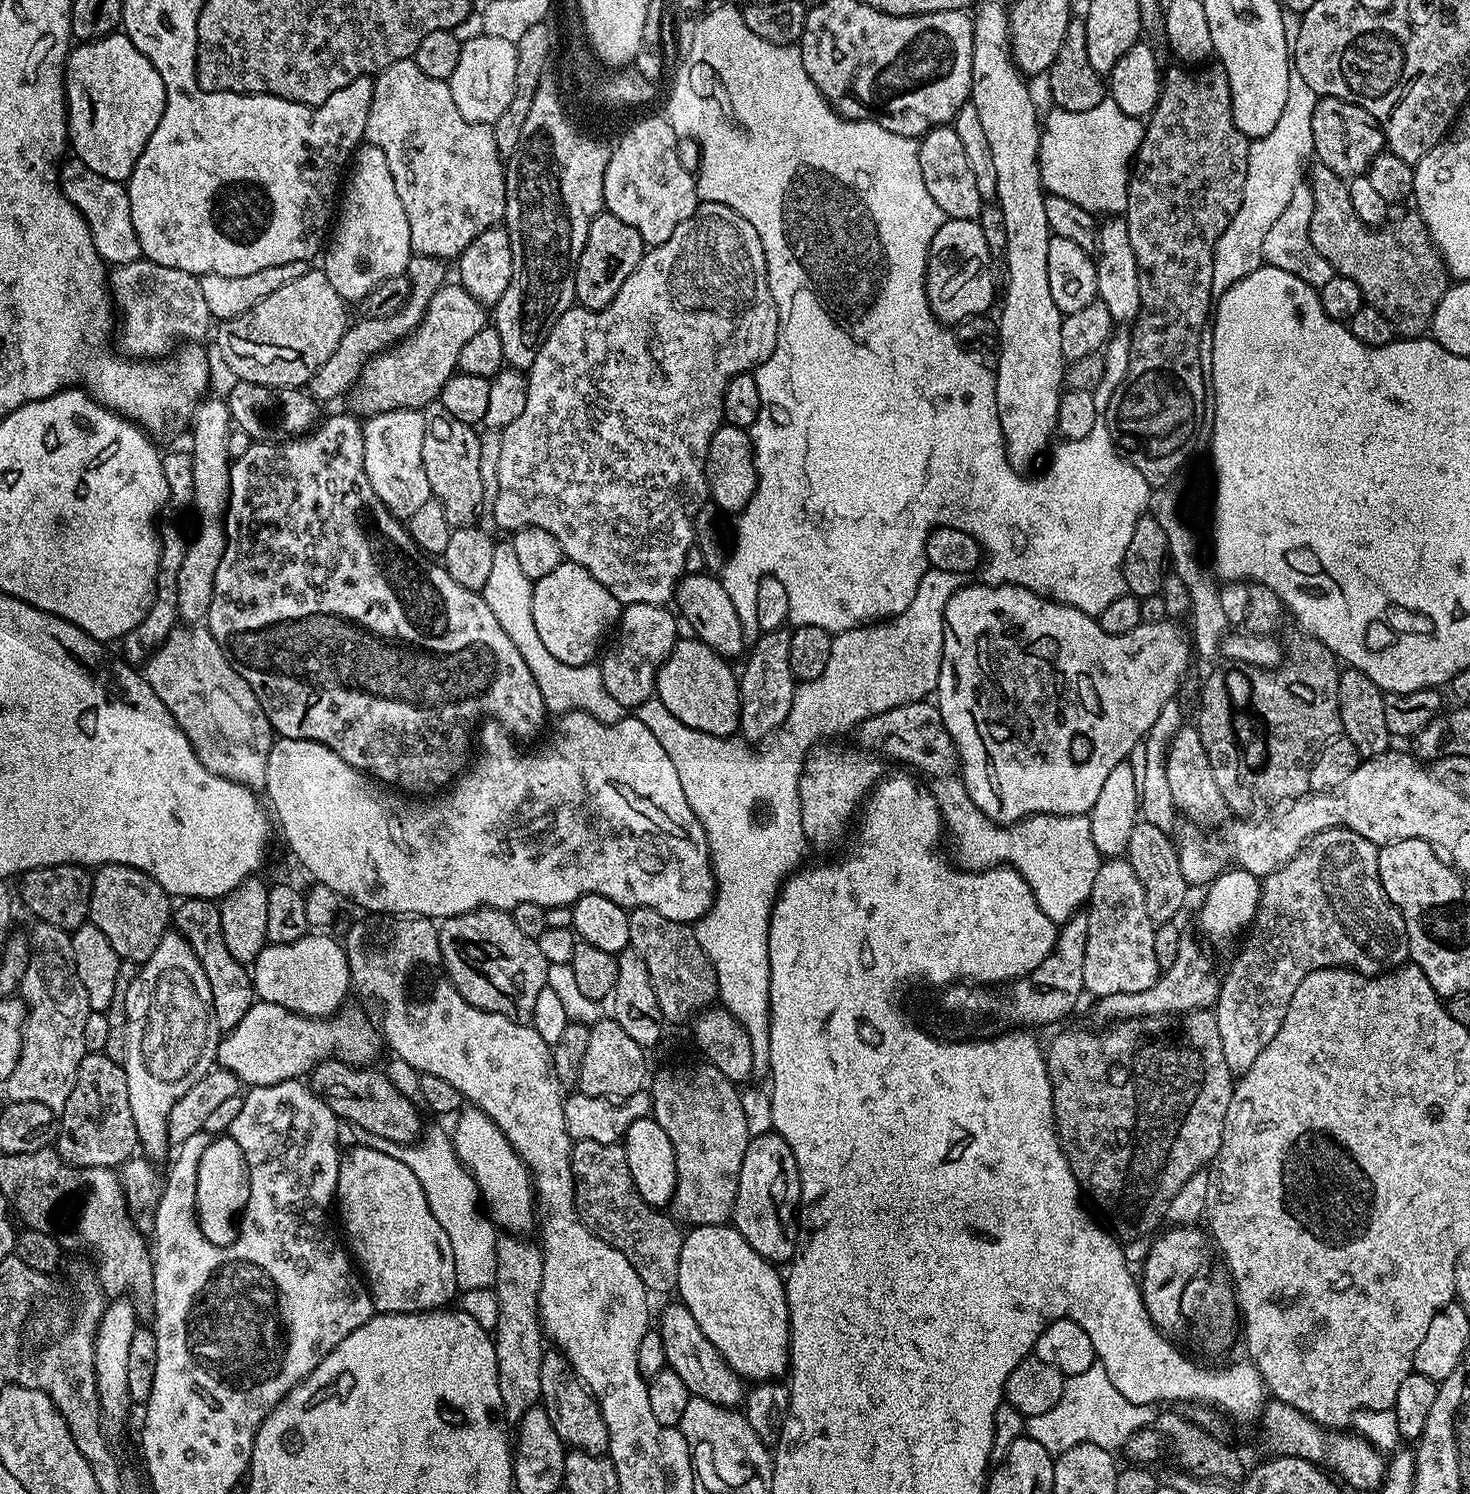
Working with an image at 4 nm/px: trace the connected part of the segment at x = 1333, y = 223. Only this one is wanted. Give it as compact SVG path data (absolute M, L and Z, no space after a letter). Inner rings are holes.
M1316 162L1311 165L1310 176L1312 172L1312 180L1310 179L1310 187L1314 194L1316 205L1314 206L1314 218L1310 218L1310 242L1314 246L1314 250L1318 250L1318 254L1322 254L1322 258L1326 258L1326 262L1330 262L1333 273L1337 276L1345 276L1350 278L1358 286L1358 290L1362 290L1364 295L1364 303L1374 306L1374 310L1378 310L1392 324L1392 331L1400 338L1420 338L1431 329L1432 319L1434 318L1434 310L1438 310L1438 302L1442 302L1442 298L1446 294L1446 290L1450 287L1450 277L1448 267L1444 265L1444 260L1440 253L1436 251L1436 247L1432 244L1432 239L1428 236L1428 231L1424 225L1424 219L1420 217L1420 213L1415 210L1409 210L1404 217L1401 218L1400 224L1385 223L1383 226L1373 226L1362 222L1362 218L1358 218L1358 214L1354 214L1354 205L1350 202L1350 190L1348 189L1348 180L1340 177L1332 170L1327 169L1322 163Z

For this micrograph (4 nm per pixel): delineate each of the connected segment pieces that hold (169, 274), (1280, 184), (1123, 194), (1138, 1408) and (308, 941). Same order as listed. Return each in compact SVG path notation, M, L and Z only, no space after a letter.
M143 258L129 264L117 264L110 272L110 291L118 313L118 348L129 358L160 358L171 353L178 342L204 342L213 331L214 321L210 310L206 310L200 281L186 270L174 270L174 266L158 266L158 262Z
M1293 71L1292 91L1286 98L1282 118L1278 118L1278 123L1274 125L1274 130L1270 130L1270 134L1249 143L1246 190L1242 194L1242 206L1238 206L1238 214L1234 214L1230 226L1226 226L1222 238L1218 238L1214 250L1213 293L1230 290L1230 286L1261 267L1266 234L1270 226L1278 222L1282 210L1286 210L1294 190L1302 183L1303 176L1300 175L1303 172L1305 175L1306 165L1313 159L1315 148L1311 115L1314 114L1317 99L1314 90L1306 86L1302 74Z
M1111 98L1090 110L1052 113L1042 120L1038 146L1040 184L1045 193L1070 198L1093 214L1124 214L1128 210L1128 177L1144 137L1145 125L1126 114Z
M1097 1362L1094 1366L1090 1366L1090 1370L1086 1370L1086 1374L1074 1374L1065 1379L1062 1398L1058 1398L1058 1402L1054 1406L1050 1406L1050 1410L1046 1410L1046 1414L1027 1417L1026 1435L1034 1442L1040 1443L1055 1458L1066 1450L1070 1450L1070 1446L1079 1444L1093 1444L1109 1450L1123 1449L1131 1435L1144 1428L1153 1427L1157 1420L1157 1405L1126 1402L1126 1398L1122 1398L1122 1394L1118 1394L1118 1386L1114 1386L1104 1365Z
M309 934L298 938L298 942L285 944L265 944L258 958L250 965L252 986L259 999L274 1002L274 1006L282 1006L291 1012L303 1016L332 1016L345 1007L348 988L352 984L352 975L348 969L348 959L344 953L343 943L339 939L331 940L328 934Z

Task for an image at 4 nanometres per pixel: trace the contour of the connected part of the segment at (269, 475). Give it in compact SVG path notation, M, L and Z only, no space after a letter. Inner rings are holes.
M347 415L328 416L325 420L323 417L311 432L303 436L285 439L283 442L254 442L246 451L246 454L237 456L231 461L230 482L232 483L232 493L228 499L228 510L224 513L224 533L228 541L226 542L226 550L222 554L222 562L218 562L218 574L214 576L214 594L210 598L210 610L206 617L206 627L208 633L214 637L218 642L218 646L226 654L228 661L234 666L234 670L238 670L238 674L242 674L242 678L246 678L250 690L254 690L254 694L270 722L272 731L277 737L285 736L286 738L318 742L330 750L334 750L334 754L338 754L338 758L342 758L347 764L357 768L359 772L371 776L373 780L381 785L391 786L393 789L403 790L408 794L428 794L424 792L430 791L431 788L441 787L440 789L443 789L445 786L451 785L465 771L470 760L468 747L471 744L473 747L474 729L481 722L491 718L495 723L501 724L513 737L521 738L520 736L538 735L544 728L544 719L549 719L550 713L546 702L542 698L542 690L538 690L538 682L534 678L534 674L530 674L530 666L526 666L522 654L518 654L518 646L514 646L514 642L510 642L510 634L506 634L506 630L502 630L498 618L494 618L494 610L490 610L490 606L486 606L483 595L480 592L472 592L466 586L454 582L454 578L450 578L450 574L444 569L443 563L436 561L435 564L432 561L435 559L426 554L423 548L416 545L414 538L402 521L393 516L390 510L386 510L386 506L380 501L378 494L374 494L374 486L370 486L370 478L366 478L366 470L364 469L364 429L361 421L355 415Z

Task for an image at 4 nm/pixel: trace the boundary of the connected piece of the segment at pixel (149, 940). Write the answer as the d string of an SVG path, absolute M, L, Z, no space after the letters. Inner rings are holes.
M102 864L95 869L88 920L106 934L121 961L133 960L136 966L143 966L150 954L158 950L164 933L169 931L173 911L174 904L168 892L142 870L125 864Z

